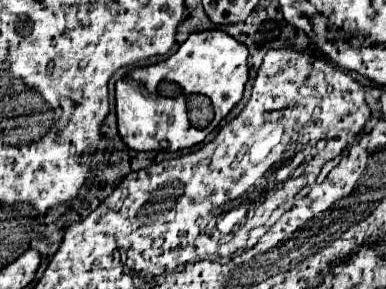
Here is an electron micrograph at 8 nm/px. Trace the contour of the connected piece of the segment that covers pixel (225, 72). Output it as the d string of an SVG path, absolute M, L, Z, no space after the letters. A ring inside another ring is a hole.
M206 30L190 34L188 40L168 60L136 68L128 78L116 82L116 114L118 114L120 138L128 148L138 152L146 150L178 152L182 148L192 148L200 144L212 130L218 128L218 124L240 102L248 80L246 60L248 60L248 48L222 30ZM136 84L144 84L152 96L144 96Z

